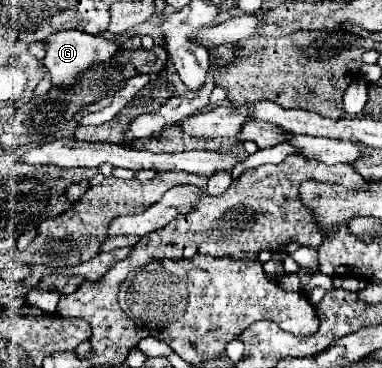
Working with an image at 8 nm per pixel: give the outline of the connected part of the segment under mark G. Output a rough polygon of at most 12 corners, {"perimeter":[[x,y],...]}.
{"perimeter":[[80,30],[44,40],[52,84],[74,84],[92,62],[110,60],[126,34],[106,40]]}

